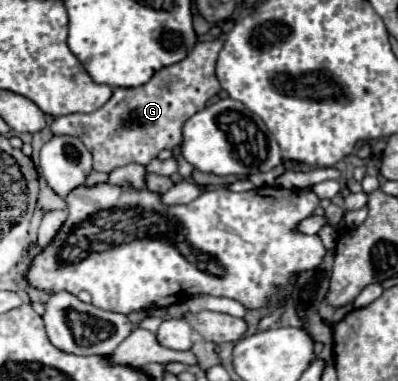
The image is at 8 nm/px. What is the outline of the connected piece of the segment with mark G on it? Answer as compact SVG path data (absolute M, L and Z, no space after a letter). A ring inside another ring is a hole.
M222 39L200 41L188 53L186 59L160 69L146 85L140 85L134 89L124 89L124 87L114 89L104 109L98 109L98 113L102 115L98 119L102 119L100 123L106 123L106 125L96 125L94 121L96 111L72 113L72 115L58 117L52 123L52 133L78 137L86 145L86 149L92 153L96 171L110 173L110 169L118 165L126 165L126 163L146 165L146 161L154 159L162 149L174 149L176 145L180 145L182 125L186 123L186 119L202 111L206 101L220 93L220 83L214 73L216 57L220 49L222 49ZM170 75L176 77L176 83L170 87L162 87L162 81ZM104 115L106 115L106 121L104 121Z

